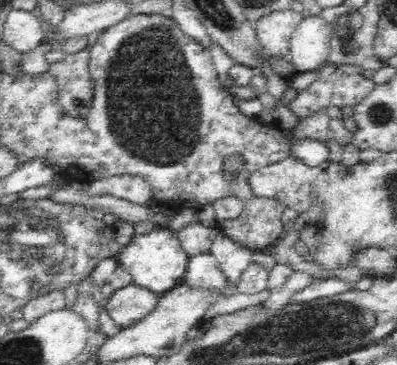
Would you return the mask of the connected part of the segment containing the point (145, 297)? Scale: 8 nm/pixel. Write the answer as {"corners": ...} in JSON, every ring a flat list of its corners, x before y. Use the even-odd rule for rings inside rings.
{"corners":[[132,283,115,290,107,300,106,309,116,324,122,328,129,327,149,315,154,310,157,300,157,292]]}

